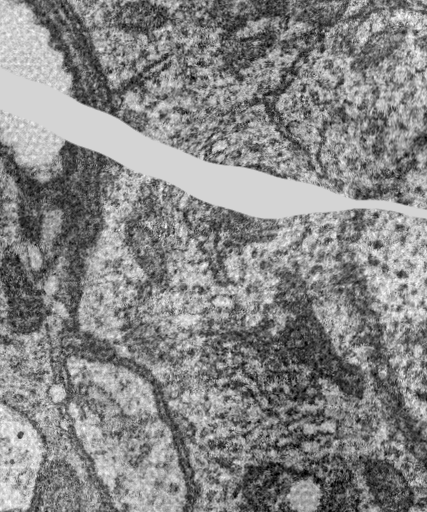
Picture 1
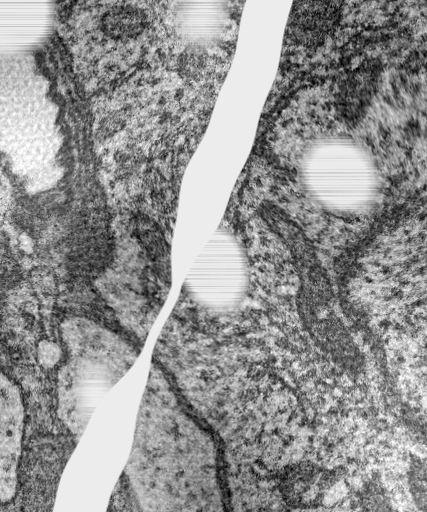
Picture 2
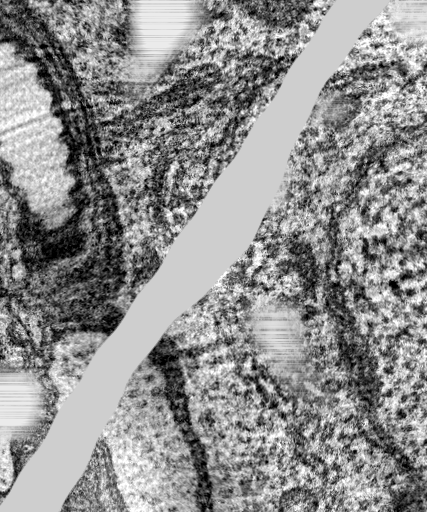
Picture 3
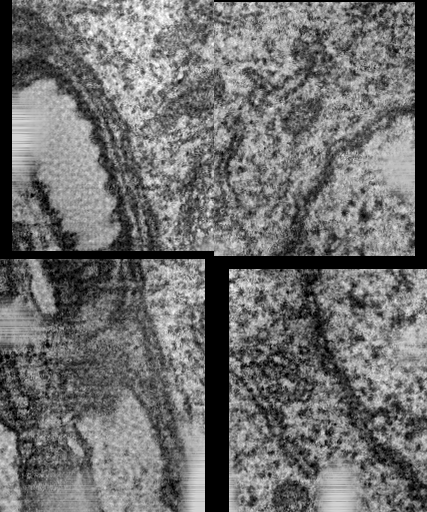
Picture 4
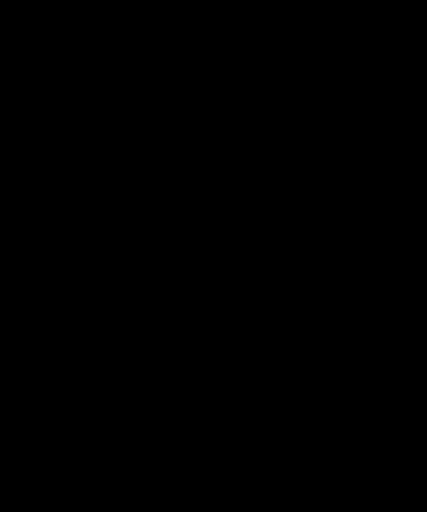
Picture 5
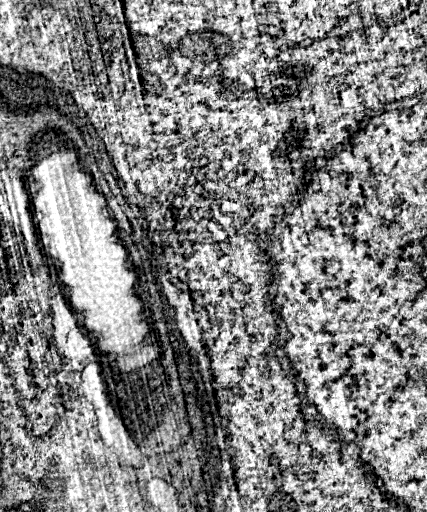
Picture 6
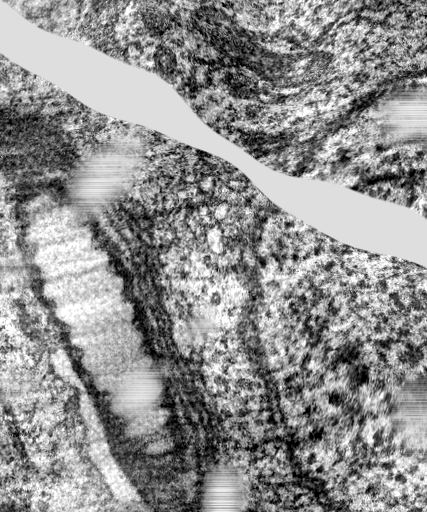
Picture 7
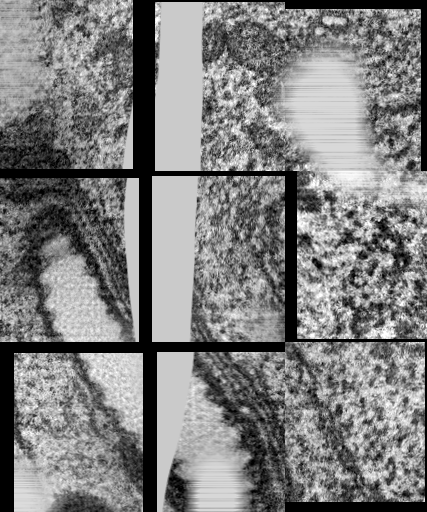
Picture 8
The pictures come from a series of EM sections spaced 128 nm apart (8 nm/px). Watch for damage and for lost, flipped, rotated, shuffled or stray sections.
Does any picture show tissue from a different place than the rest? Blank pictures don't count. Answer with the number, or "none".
none

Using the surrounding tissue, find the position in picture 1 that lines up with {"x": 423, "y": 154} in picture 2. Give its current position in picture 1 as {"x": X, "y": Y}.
{"x": 404, "y": 108}

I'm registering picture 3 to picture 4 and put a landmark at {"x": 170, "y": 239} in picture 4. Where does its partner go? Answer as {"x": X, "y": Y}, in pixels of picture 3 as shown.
{"x": 140, "y": 232}

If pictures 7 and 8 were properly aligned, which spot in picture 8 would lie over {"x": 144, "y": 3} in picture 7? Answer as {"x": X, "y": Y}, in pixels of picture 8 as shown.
{"x": 114, "y": 39}

